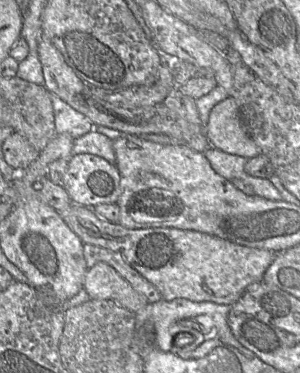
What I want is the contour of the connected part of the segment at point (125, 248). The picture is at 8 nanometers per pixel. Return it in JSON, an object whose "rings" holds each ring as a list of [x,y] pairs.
{"rings":[[[75,203],[57,212],[84,244],[120,253],[167,301],[185,298],[195,302],[232,305],[248,286],[263,280],[275,256],[269,250],[242,246],[193,230],[166,227],[128,229],[98,217],[89,207]]]}

